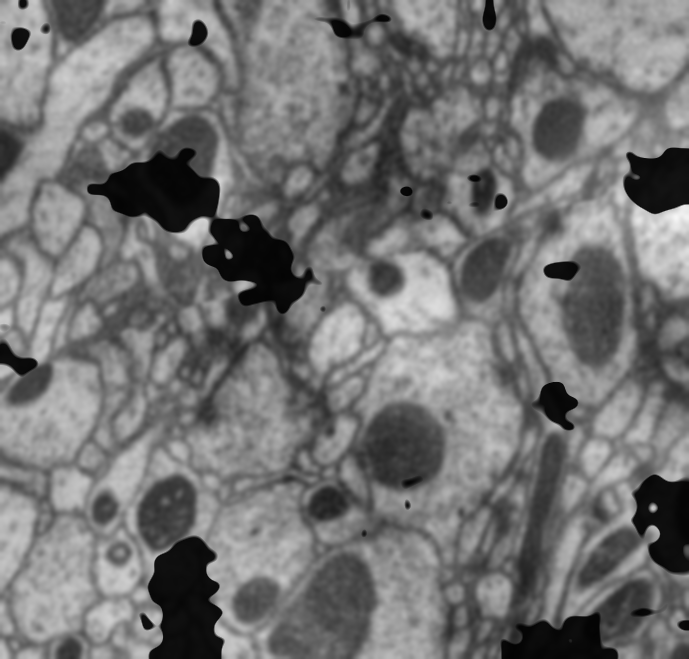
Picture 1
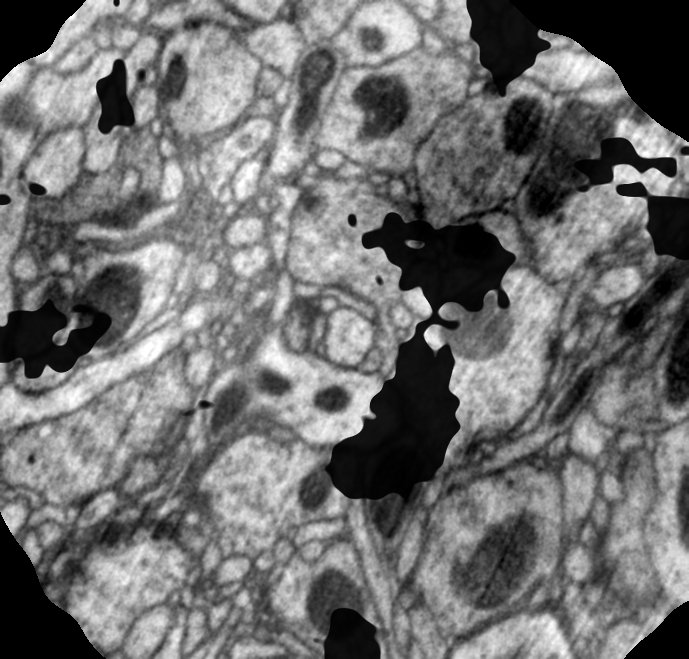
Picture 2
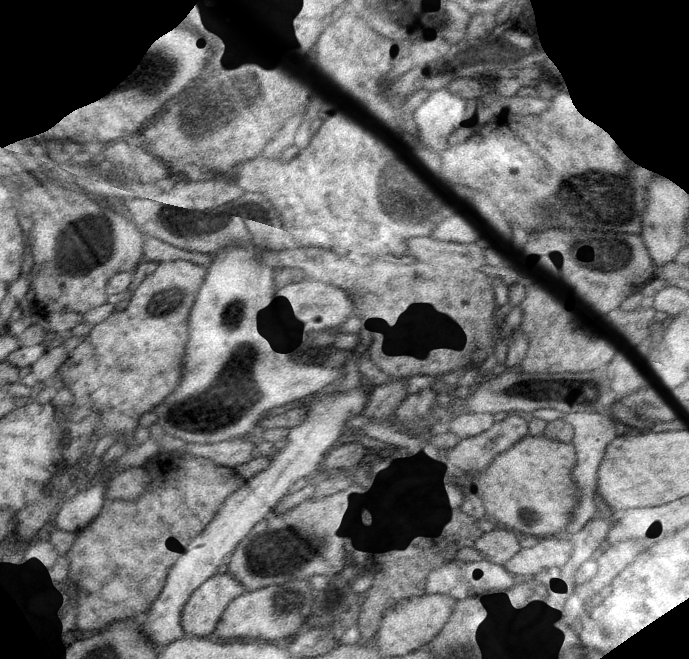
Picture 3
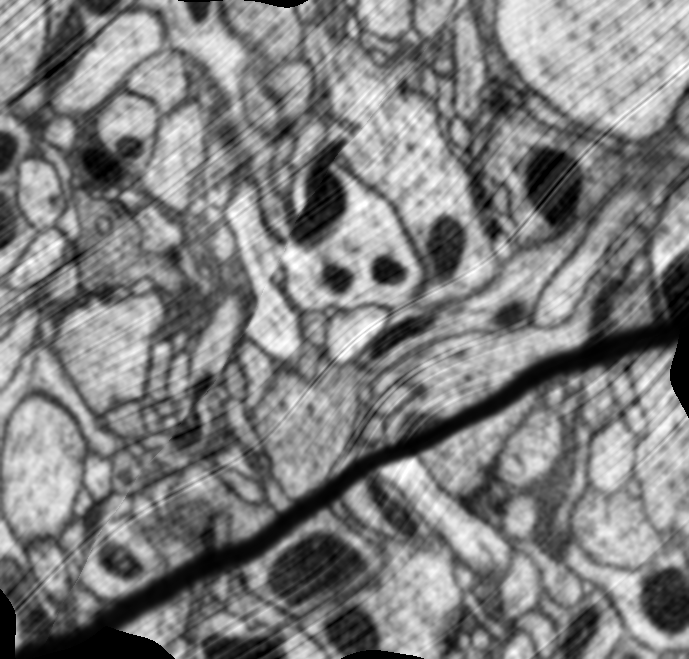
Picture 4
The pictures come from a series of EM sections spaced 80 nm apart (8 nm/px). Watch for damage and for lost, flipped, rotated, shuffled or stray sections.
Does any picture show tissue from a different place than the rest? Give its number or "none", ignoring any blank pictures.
none

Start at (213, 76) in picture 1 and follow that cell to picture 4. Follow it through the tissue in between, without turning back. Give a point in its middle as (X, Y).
(158, 78)

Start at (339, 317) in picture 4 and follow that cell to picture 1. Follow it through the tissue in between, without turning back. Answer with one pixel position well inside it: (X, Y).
(339, 337)

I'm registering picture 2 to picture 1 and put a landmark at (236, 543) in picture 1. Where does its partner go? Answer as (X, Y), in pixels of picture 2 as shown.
(456, 145)

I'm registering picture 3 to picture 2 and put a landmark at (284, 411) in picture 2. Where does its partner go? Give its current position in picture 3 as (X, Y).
(211, 352)

